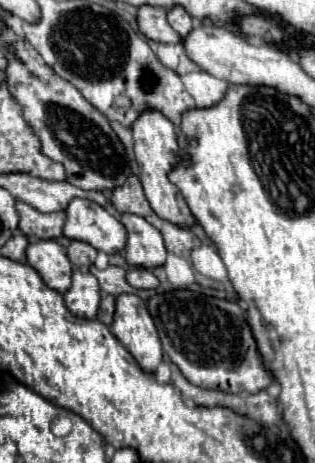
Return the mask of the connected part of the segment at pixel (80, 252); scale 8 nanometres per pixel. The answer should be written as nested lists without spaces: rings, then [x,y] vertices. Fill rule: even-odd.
[[[72,240],[72,244],[68,246],[68,258],[74,266],[92,266],[96,260],[96,250],[80,240]]]

